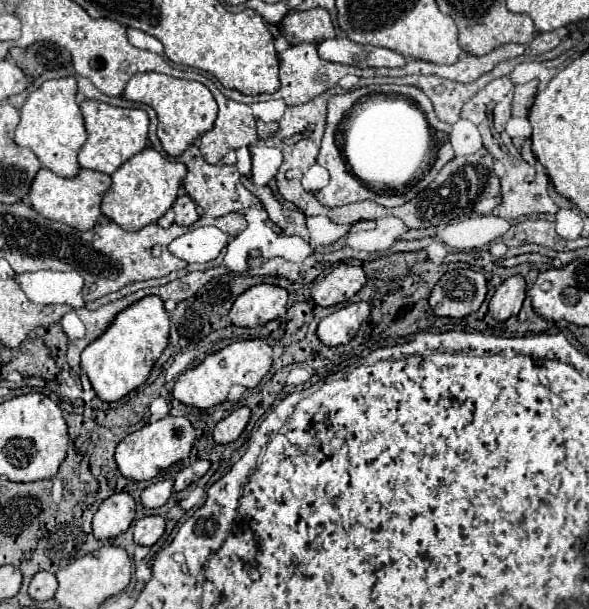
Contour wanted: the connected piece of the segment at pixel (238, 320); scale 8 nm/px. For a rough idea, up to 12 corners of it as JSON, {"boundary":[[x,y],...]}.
{"boundary":[[251,286],[229,312],[235,326],[283,318],[287,290]]}

